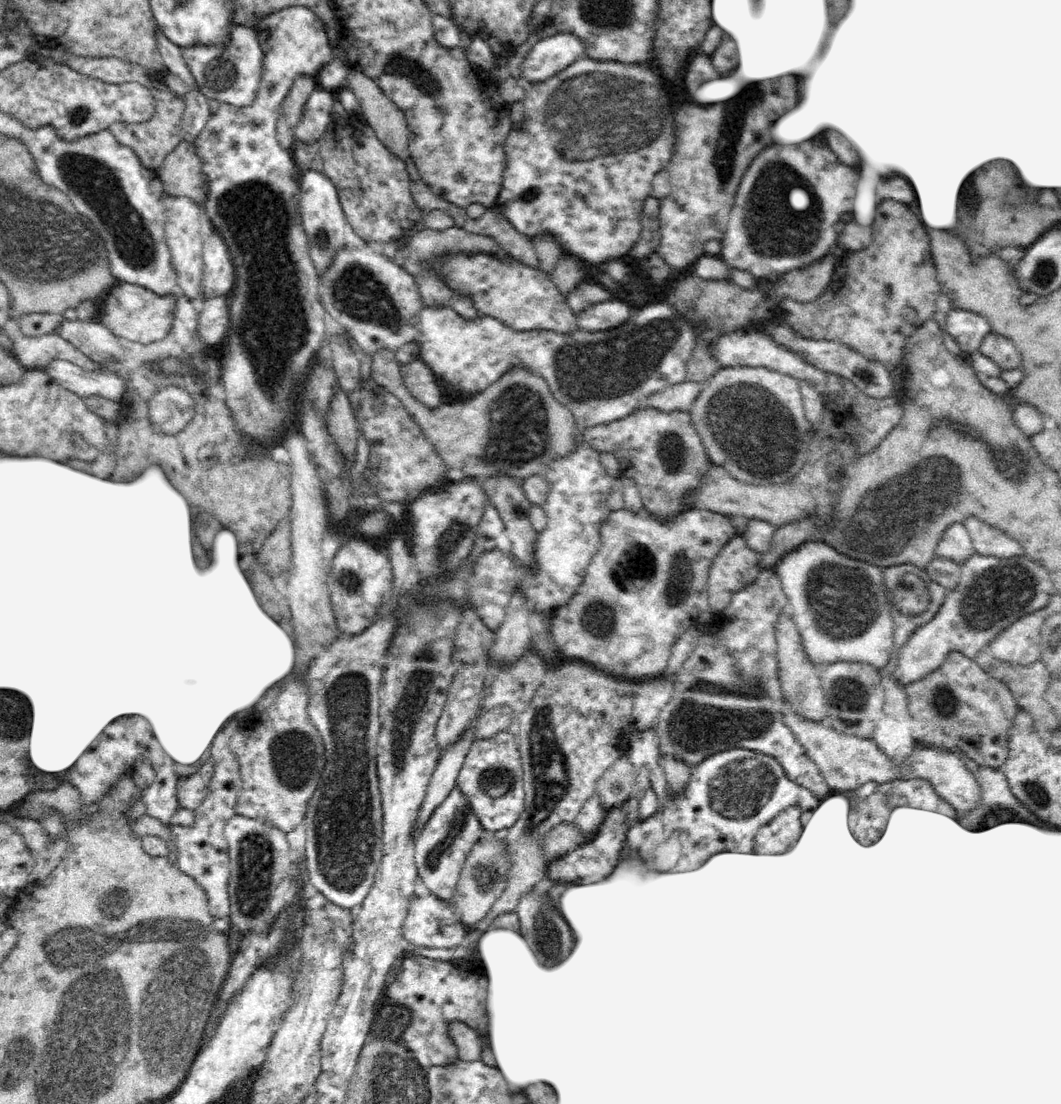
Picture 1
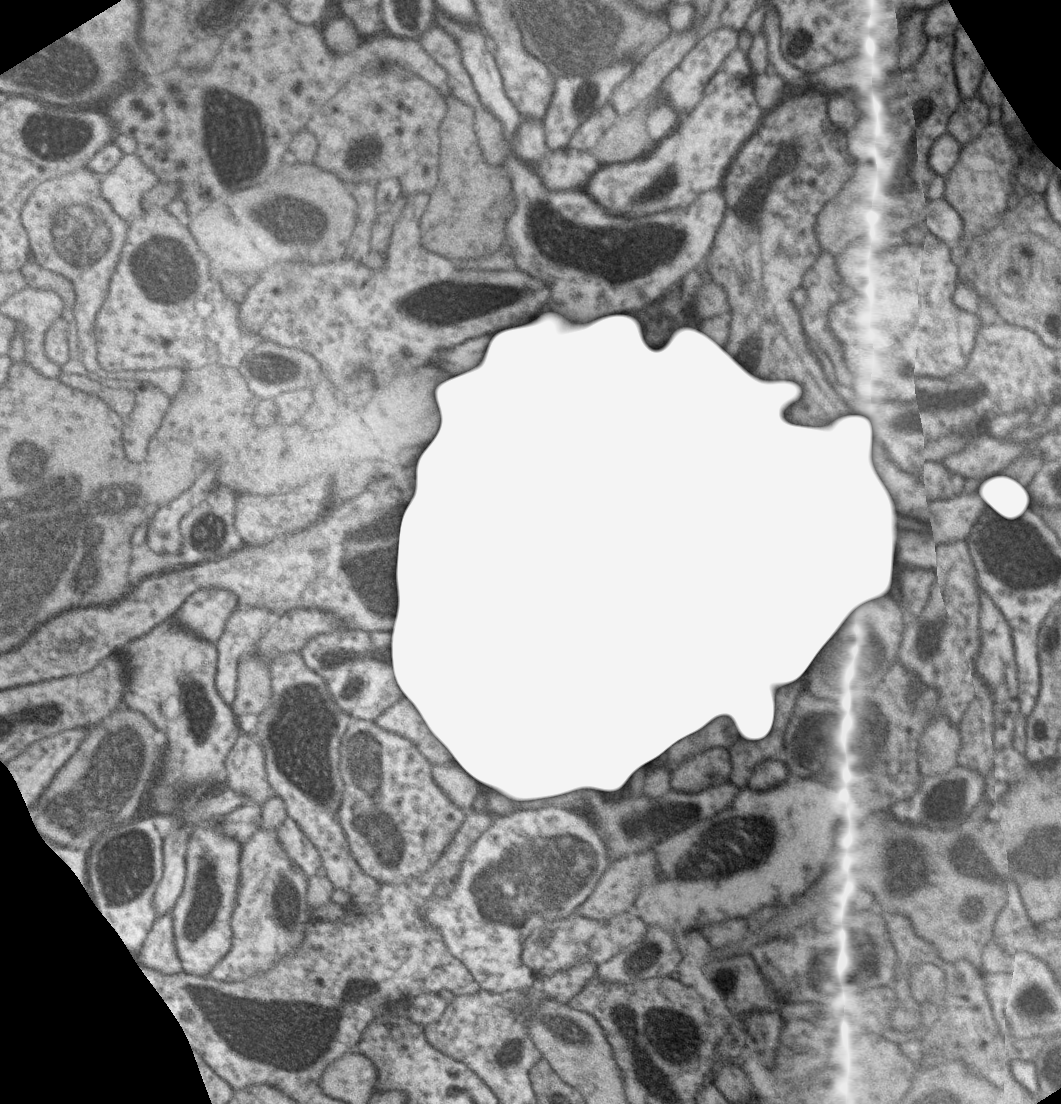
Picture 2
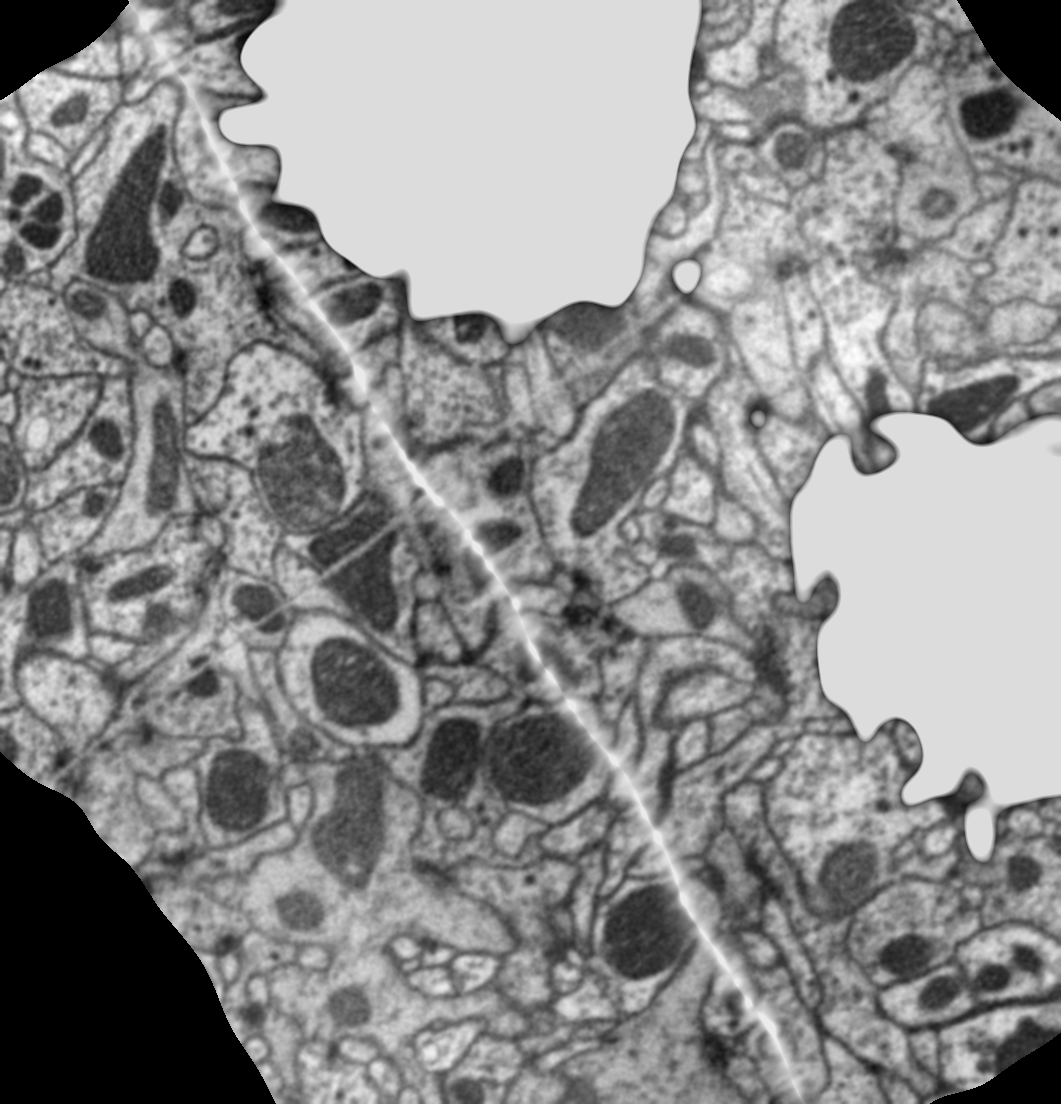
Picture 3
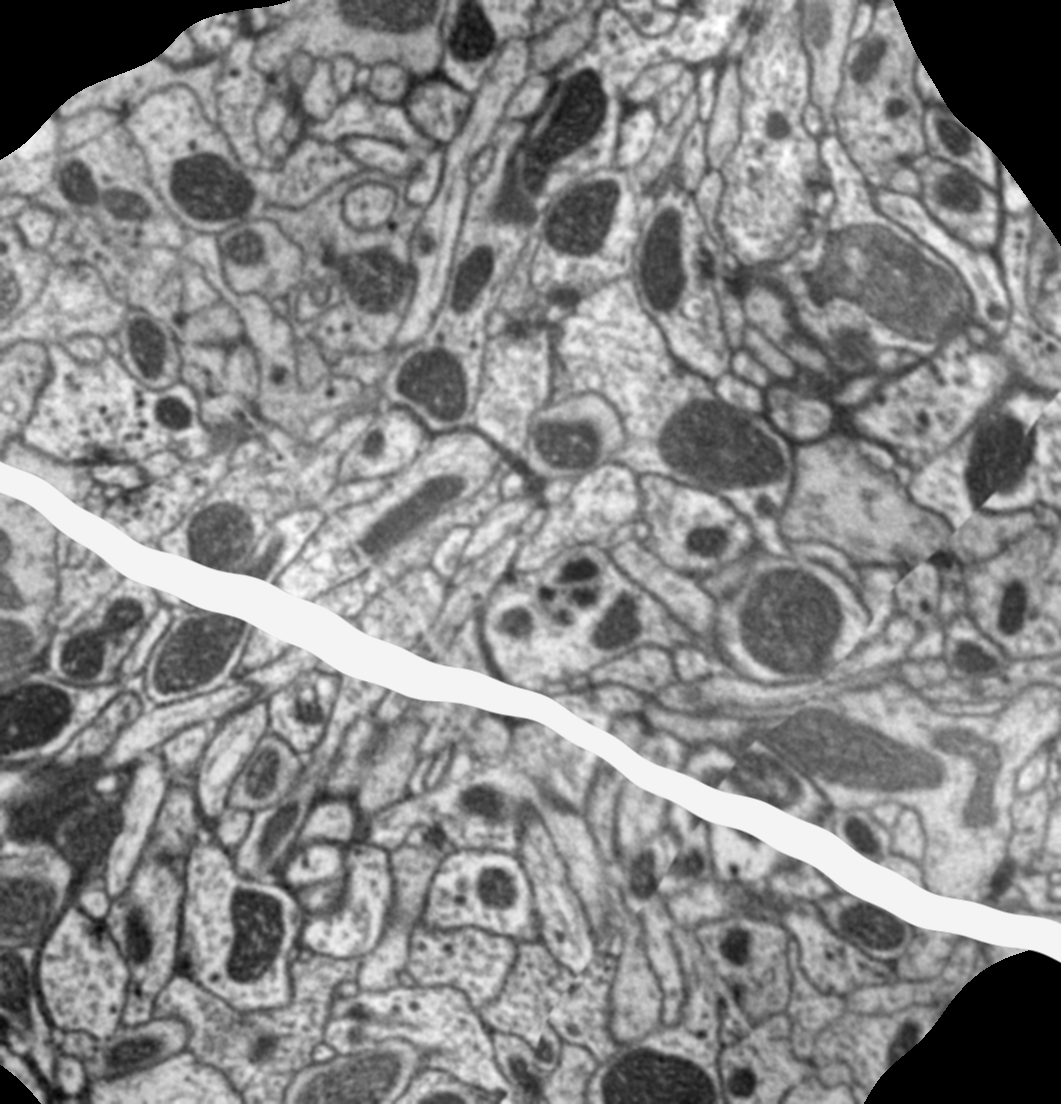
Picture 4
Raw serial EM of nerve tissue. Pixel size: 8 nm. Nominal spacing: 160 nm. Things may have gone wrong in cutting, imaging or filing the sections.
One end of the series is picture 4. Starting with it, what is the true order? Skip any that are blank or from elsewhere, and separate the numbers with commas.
4, 1, 3, 2

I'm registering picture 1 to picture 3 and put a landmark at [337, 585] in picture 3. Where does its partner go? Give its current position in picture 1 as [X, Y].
[775, 690]

